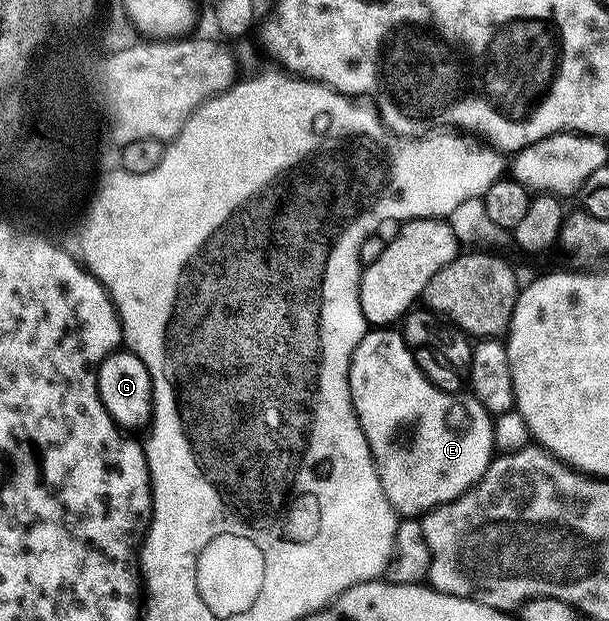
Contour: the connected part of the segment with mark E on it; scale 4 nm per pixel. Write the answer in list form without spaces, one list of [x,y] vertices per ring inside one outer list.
[[[376,327],[364,334],[352,352],[352,362],[346,371],[352,406],[368,440],[372,457],[376,461],[378,479],[386,499],[404,519],[420,519],[439,505],[458,499],[483,477],[494,456],[492,423],[494,417],[474,396],[447,393],[424,378],[403,336],[392,327]]]

